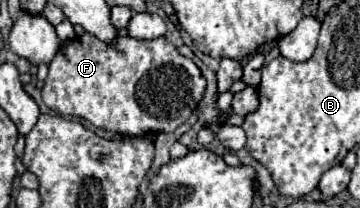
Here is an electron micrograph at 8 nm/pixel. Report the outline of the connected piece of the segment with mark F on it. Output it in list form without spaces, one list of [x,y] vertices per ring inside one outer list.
[[[84,33],[72,39],[68,47],[60,47],[56,59],[52,59],[42,99],[64,117],[82,117],[94,127],[120,135],[144,135],[148,131],[170,133],[186,123],[204,91],[206,79],[200,77],[198,65],[180,55],[166,37],[138,41],[118,35],[114,45],[108,45]]]

